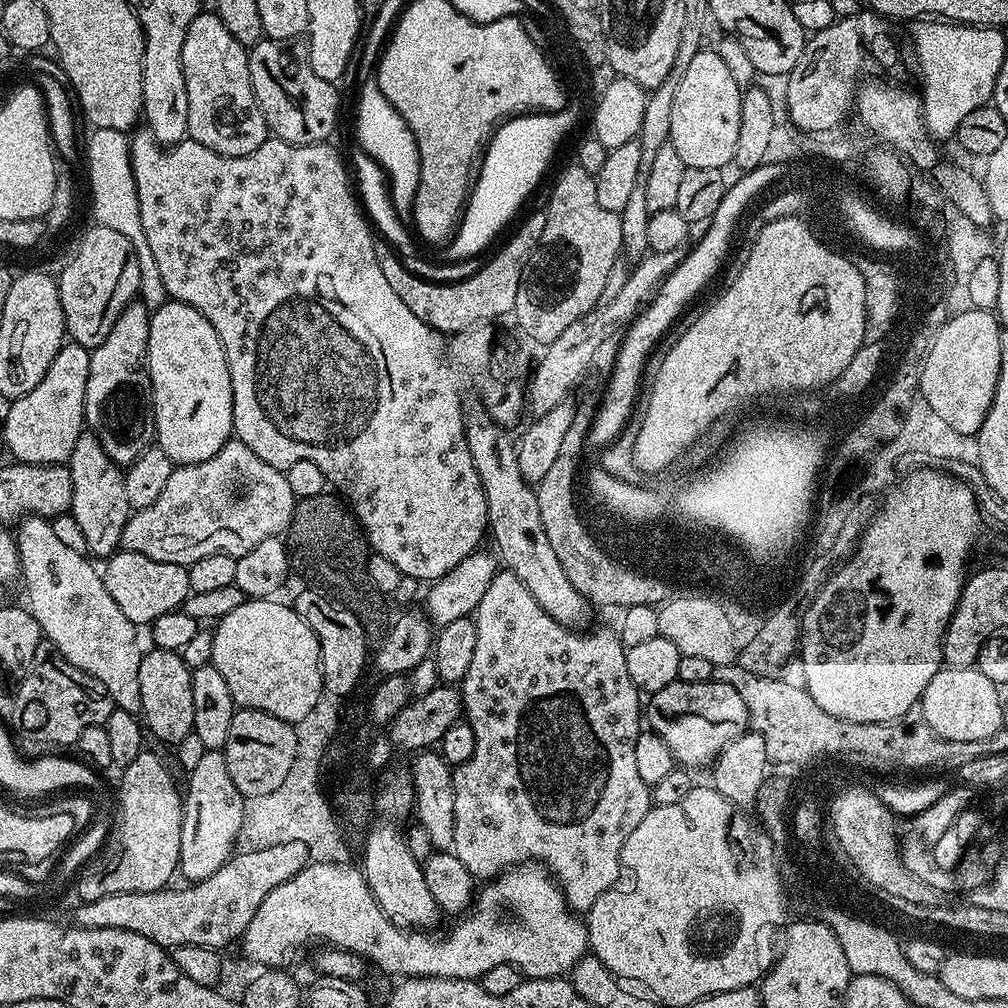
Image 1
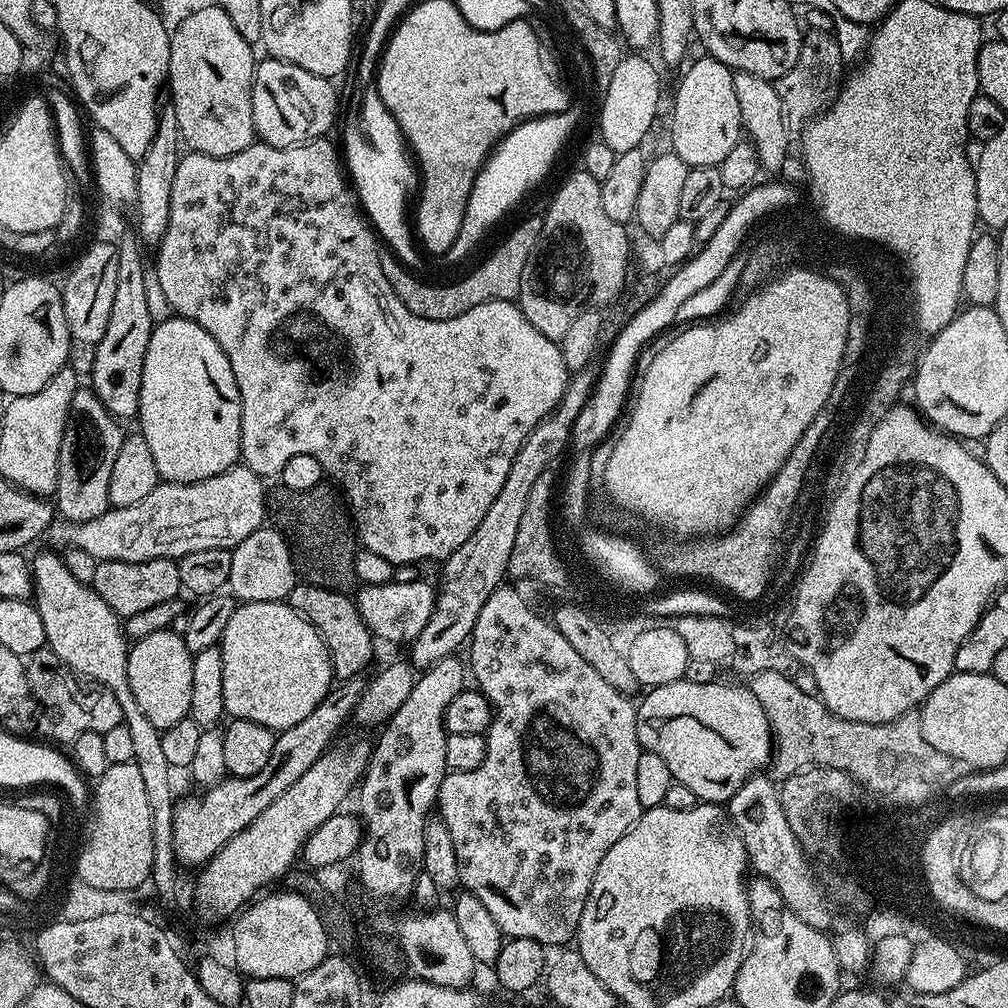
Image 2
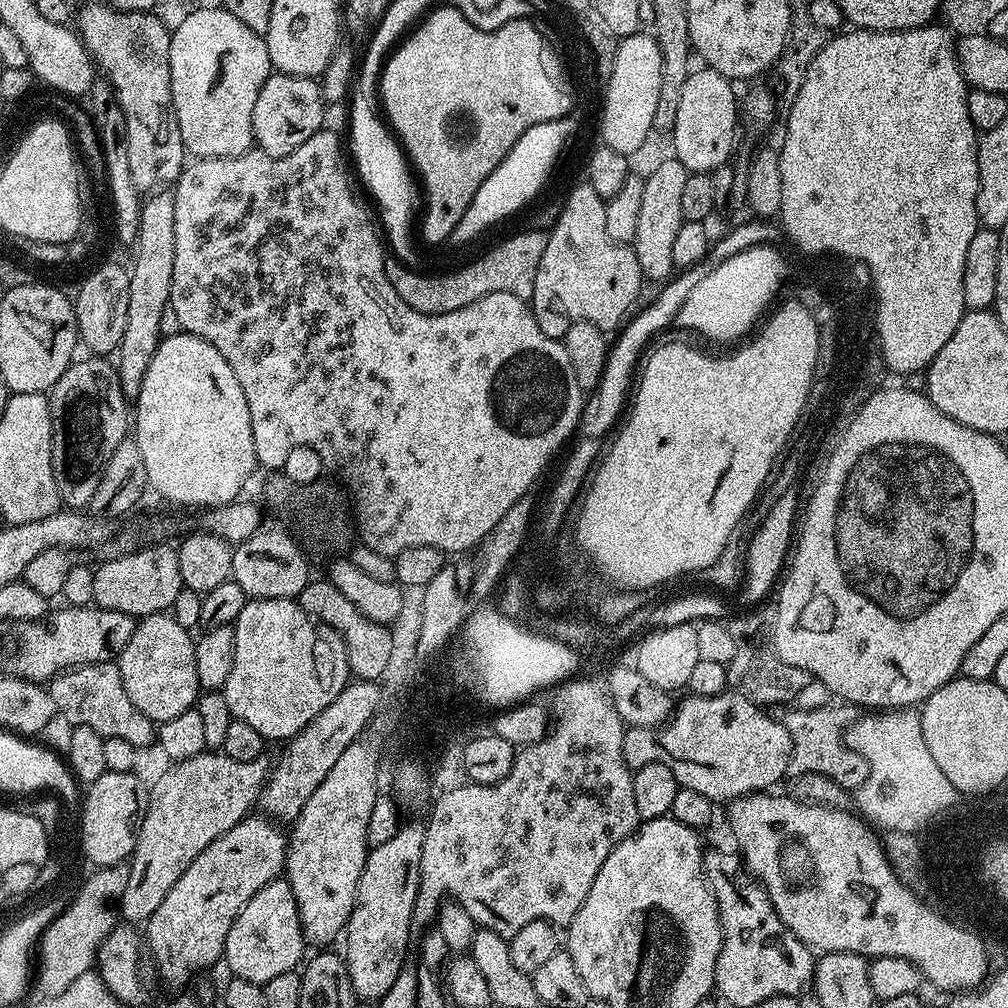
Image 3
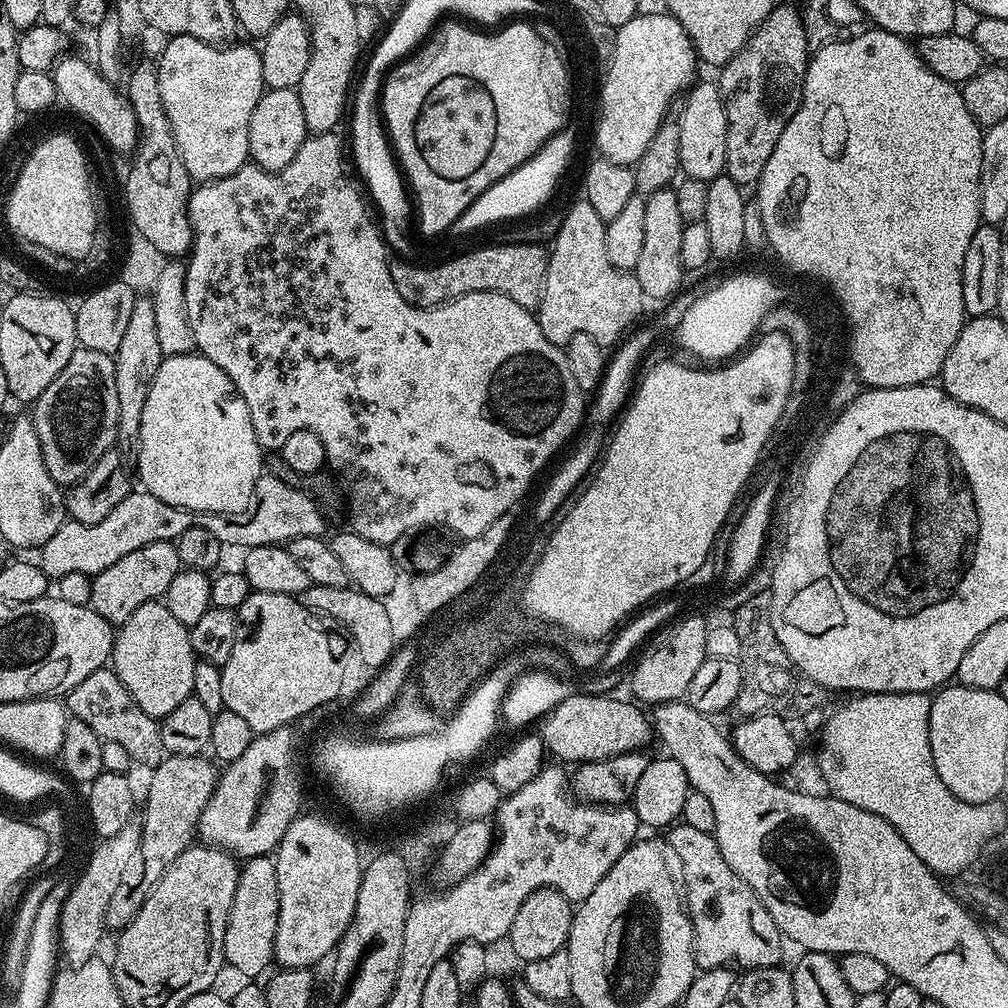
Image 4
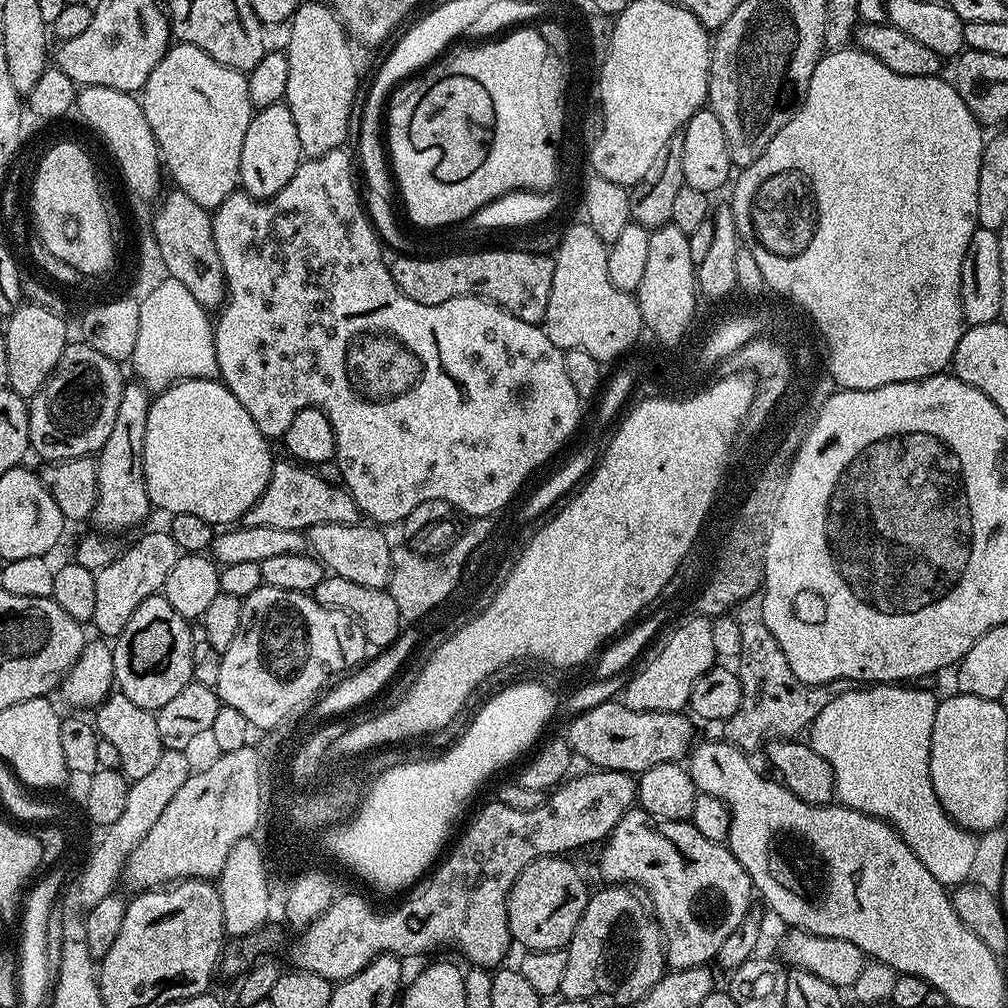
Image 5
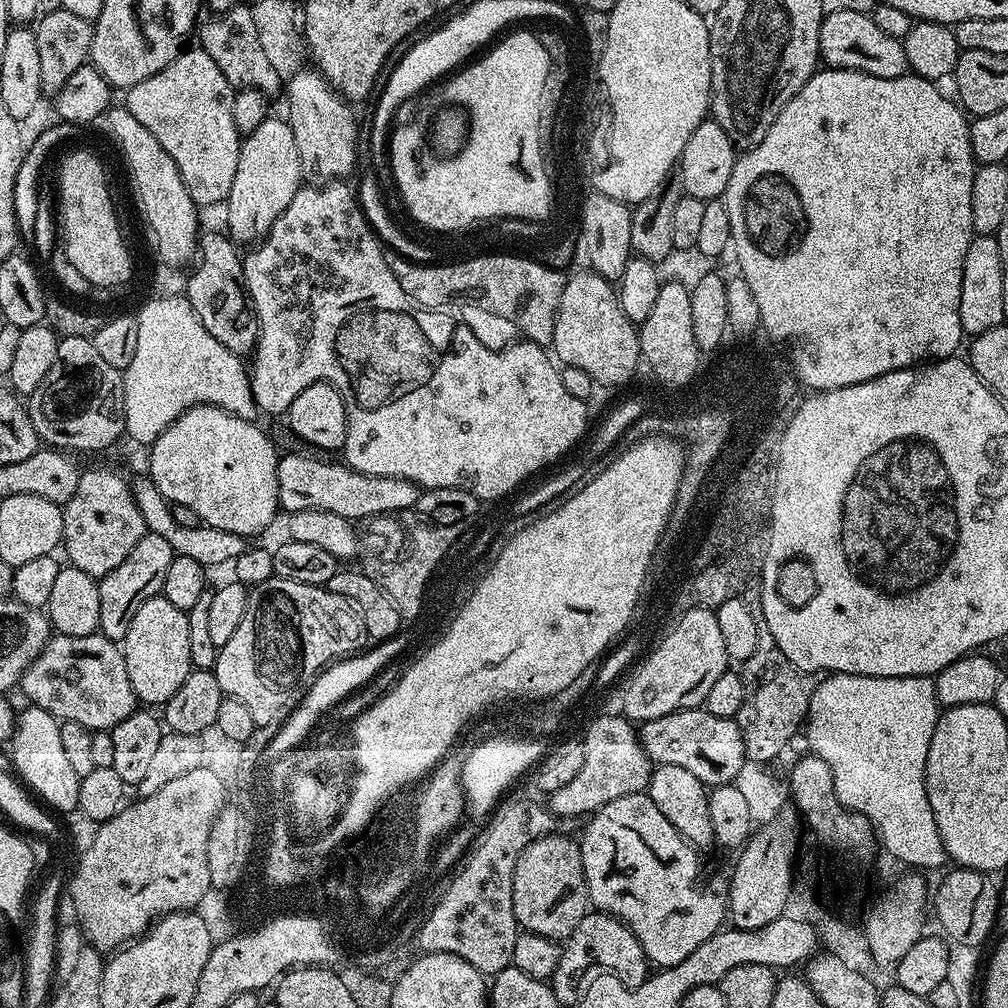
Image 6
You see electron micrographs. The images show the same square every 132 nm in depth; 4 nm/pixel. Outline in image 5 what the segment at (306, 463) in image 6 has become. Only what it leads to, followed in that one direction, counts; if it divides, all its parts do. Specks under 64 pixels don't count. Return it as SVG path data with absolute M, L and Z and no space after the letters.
M277 459L272 465L266 490L246 510L243 526L274 526L274 530L294 530L304 532L310 526L319 524L361 523L360 507L354 502L347 488L331 484L322 479L319 471L291 459Z

